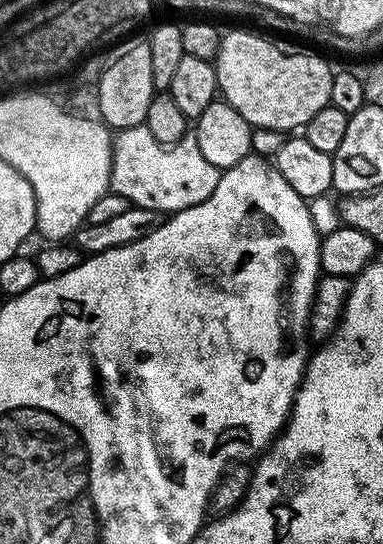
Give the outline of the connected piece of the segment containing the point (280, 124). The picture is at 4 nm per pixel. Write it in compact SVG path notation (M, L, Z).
M238 29L242 31L226 31L222 36L222 44L218 47L216 60L217 90L221 98L244 121L250 123L251 128L263 127L264 129L276 129L283 133L294 133L297 129L305 128L312 116L320 113L320 109L330 106L330 94L332 93L332 77L334 71L318 55L309 55L306 51L281 51L270 38L262 33L255 33L250 29Z

